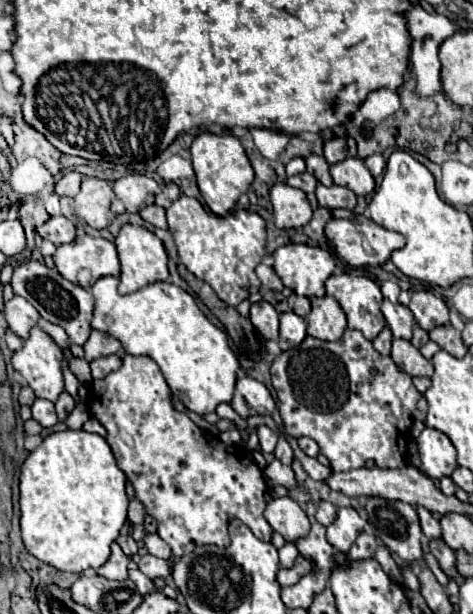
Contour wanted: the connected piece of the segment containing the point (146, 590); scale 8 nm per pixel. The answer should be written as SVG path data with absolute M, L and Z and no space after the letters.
M130 570L130 580L136 584L136 588L138 588L138 592L142 596L146 596L146 594L150 594L150 592L156 590L154 584L152 584L152 580L146 574L142 574L140 570Z

